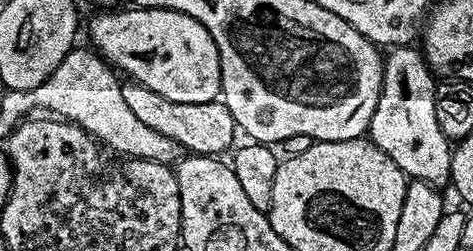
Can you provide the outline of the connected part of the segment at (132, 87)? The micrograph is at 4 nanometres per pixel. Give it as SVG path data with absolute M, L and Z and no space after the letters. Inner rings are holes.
M134 82L124 83L121 95L140 122L145 122L145 126L157 130L157 134L165 134L165 138L177 142L190 153L218 157L223 154L219 152L225 151L227 147L230 149L236 143L234 140L235 132L237 136L237 125L233 114L229 114L229 110L223 105L222 99L196 104L169 102L169 98L157 94L157 90L149 90L144 84Z

